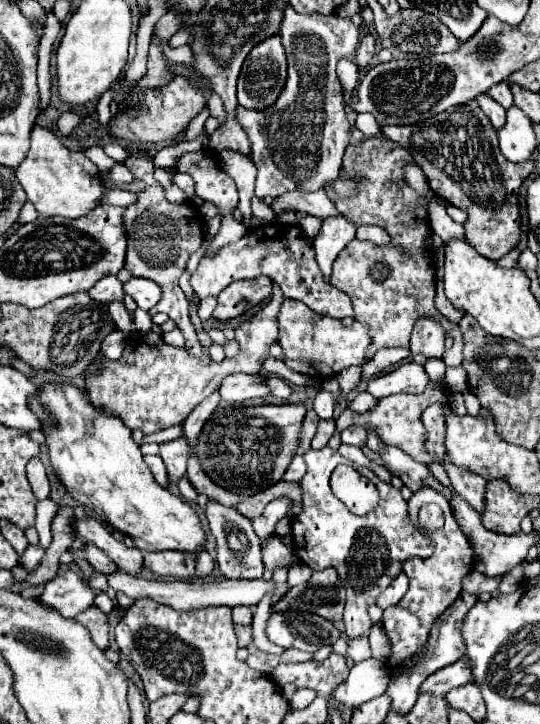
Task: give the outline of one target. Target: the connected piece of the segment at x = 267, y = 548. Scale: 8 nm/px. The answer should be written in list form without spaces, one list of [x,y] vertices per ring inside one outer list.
[[[274,533],[274,535],[270,535],[270,537],[266,537],[266,539],[260,539],[260,543],[262,543],[262,557],[264,557],[264,565],[266,565],[266,569],[274,569],[274,567],[278,567],[278,565],[292,565],[298,557],[294,555],[294,551],[290,549],[290,547],[286,547],[282,541],[280,541],[280,537]]]

